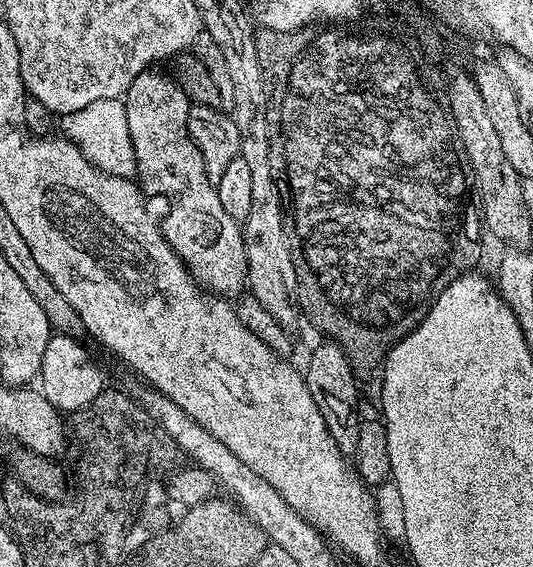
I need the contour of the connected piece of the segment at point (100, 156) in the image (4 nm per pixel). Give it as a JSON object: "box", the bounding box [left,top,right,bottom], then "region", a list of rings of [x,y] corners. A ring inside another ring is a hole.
{"box":[60,100,137,180],"region":[[[122,100],[92,102],[84,106],[84,110],[61,117],[60,128],[66,139],[76,144],[84,158],[92,162],[92,166],[125,180],[137,177],[136,150],[132,148],[132,134],[128,134],[128,114]]]}

